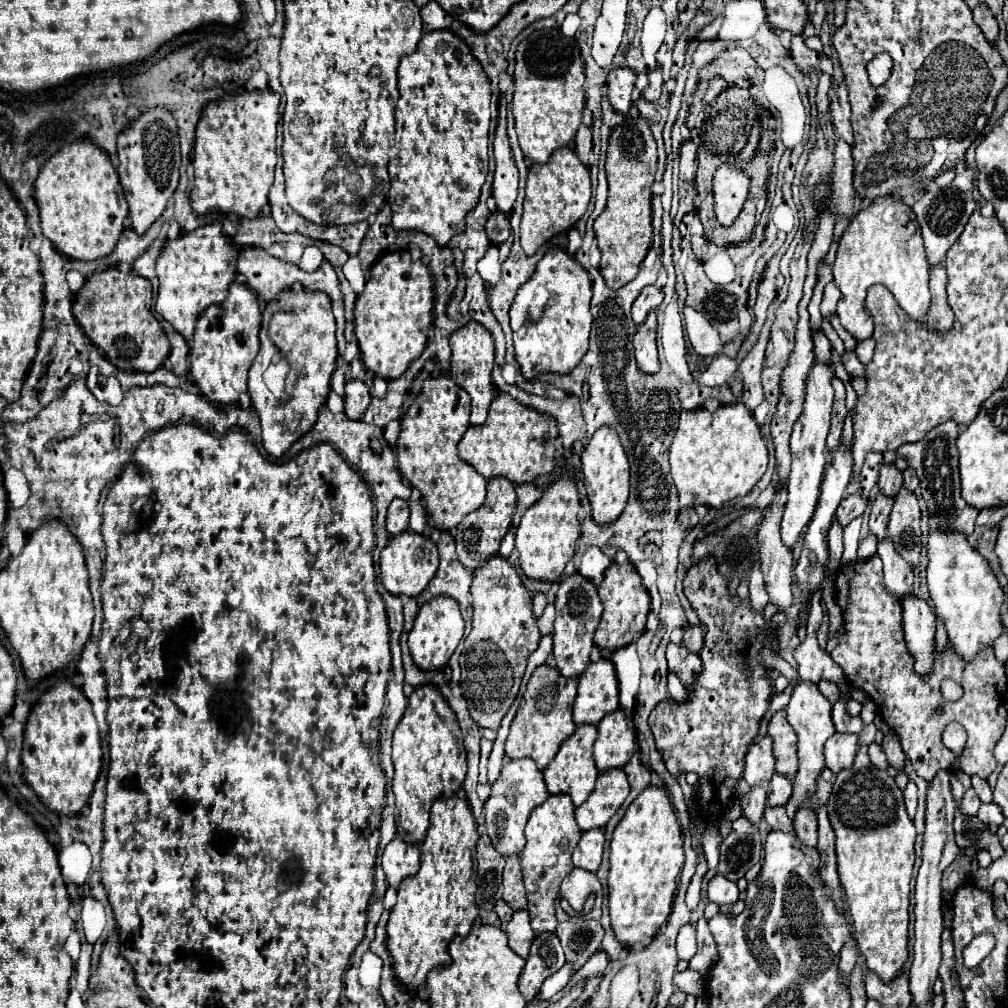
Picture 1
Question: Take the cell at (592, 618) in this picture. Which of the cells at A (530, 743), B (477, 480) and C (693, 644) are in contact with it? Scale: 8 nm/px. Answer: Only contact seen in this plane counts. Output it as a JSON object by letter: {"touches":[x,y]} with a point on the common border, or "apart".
{"A":{"touches":[563,674]},"B":"apart","C":"apart"}

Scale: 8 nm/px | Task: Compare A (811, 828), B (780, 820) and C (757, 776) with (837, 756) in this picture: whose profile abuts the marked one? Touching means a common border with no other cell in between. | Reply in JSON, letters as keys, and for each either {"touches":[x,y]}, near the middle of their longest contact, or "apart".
{"A":"apart","B":"apart","C":"apart"}

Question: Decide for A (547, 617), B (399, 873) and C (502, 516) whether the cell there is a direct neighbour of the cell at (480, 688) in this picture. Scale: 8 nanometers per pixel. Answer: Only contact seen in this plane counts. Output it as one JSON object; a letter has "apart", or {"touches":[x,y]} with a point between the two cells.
{"A":{"touches":[539,627]},"B":"apart","C":{"touches":[485,561]}}

